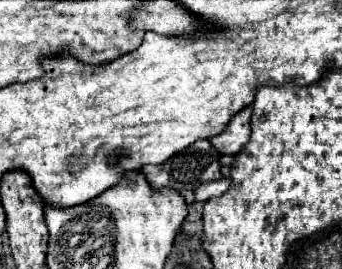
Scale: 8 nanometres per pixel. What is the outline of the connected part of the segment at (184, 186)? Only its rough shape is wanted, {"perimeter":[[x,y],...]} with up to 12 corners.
{"perimeter":[[200,140],[164,164],[144,166],[154,190],[220,180],[220,154]]}

